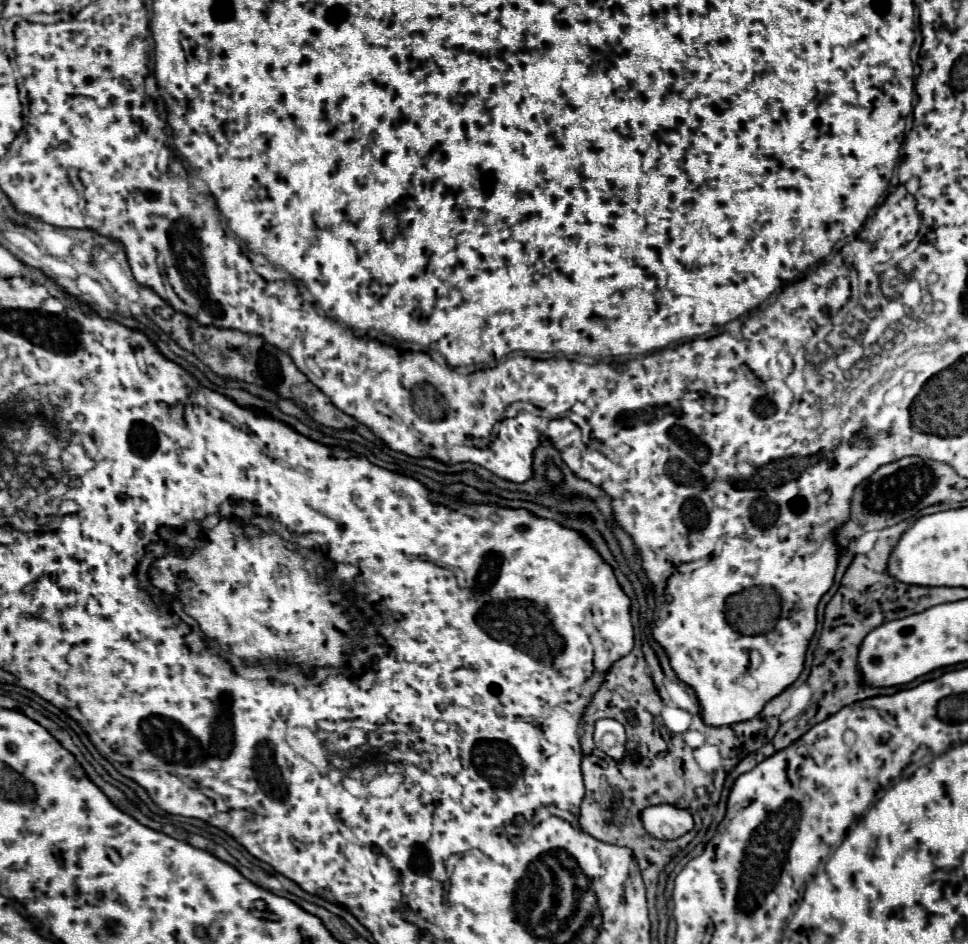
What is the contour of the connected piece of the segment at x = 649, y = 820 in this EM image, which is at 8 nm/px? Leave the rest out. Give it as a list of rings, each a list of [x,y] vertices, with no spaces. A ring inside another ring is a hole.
[[[670,804],[646,808],[641,819],[646,832],[660,840],[674,840],[692,830],[692,814],[688,810],[672,808]]]

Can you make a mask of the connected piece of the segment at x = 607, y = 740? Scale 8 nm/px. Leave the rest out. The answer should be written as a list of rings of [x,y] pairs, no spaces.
[[[598,720],[594,728],[594,744],[598,750],[608,754],[614,762],[622,762],[626,756],[626,732],[618,720]]]

